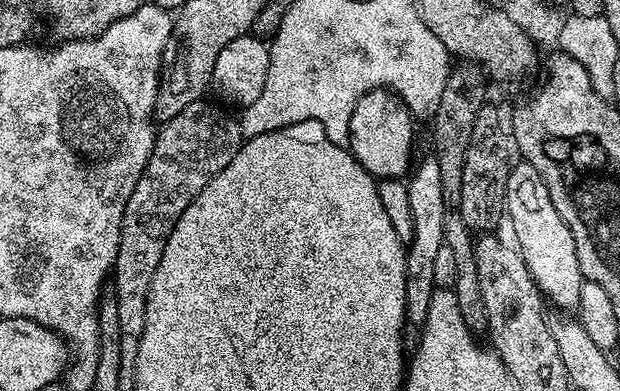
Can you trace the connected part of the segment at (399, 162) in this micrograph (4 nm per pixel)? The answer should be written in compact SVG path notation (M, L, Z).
M377 88L373 92L363 94L355 106L355 114L351 114L347 147L353 153L353 157L375 178L401 176L408 170L409 163L413 160L413 116L405 104L408 103L392 91Z

